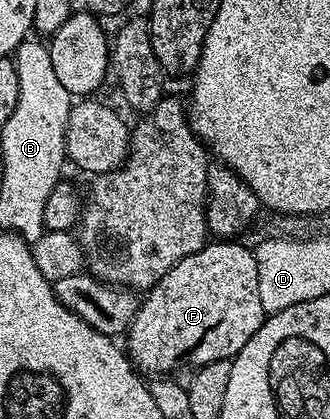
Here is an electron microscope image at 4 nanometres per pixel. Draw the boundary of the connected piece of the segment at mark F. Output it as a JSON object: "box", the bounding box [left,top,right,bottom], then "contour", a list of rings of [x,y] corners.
{"box":[127,242,267,378],"contour":[[[241,242],[206,243],[144,293],[127,333],[127,355],[134,369],[161,378],[184,364],[196,370],[216,360],[232,360],[247,346],[267,314],[259,302],[253,248],[237,243]]]}

